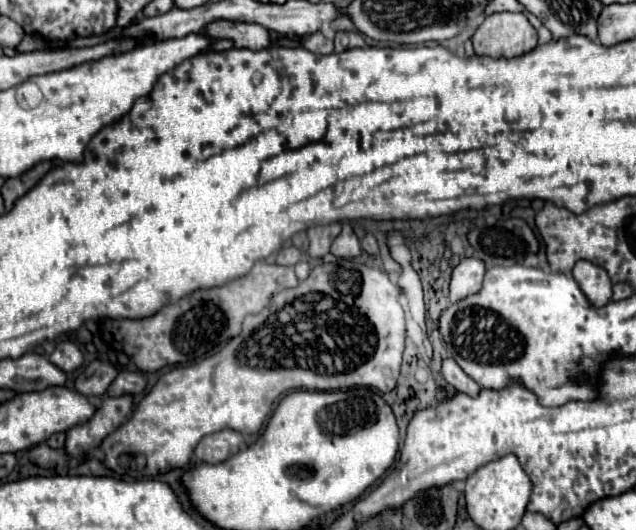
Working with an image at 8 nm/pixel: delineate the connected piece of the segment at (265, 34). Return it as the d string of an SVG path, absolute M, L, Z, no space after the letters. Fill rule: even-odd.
M215 21L205 29L213 39L231 39L237 49L261 51L271 47L271 35L265 27L255 23L233 23L233 21Z

